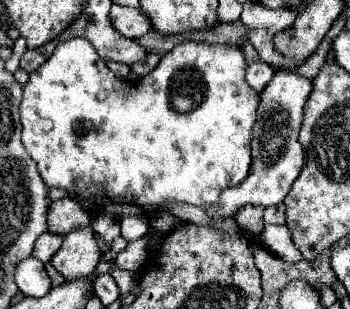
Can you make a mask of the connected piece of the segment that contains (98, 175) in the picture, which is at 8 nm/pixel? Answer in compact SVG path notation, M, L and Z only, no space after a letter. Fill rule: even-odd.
M73 38L61 42L51 58L29 74L29 82L23 86L23 144L37 160L47 188L63 188L69 194L91 198L115 218L133 214L147 218L167 202L217 204L219 194L243 182L251 166L249 144L259 94L247 84L245 66L247 60L241 48L187 40L167 52L149 76L129 84L113 76L89 40ZM175 96L191 98L191 110L177 112L173 106Z

